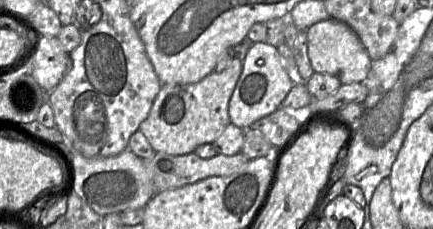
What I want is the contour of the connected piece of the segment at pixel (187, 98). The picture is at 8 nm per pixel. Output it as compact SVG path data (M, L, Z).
M234 57L222 72L212 72L201 81L187 85L162 85L147 118L139 130L155 152L170 155L193 153L197 147L213 143L231 123L229 101L243 69L243 61Z

